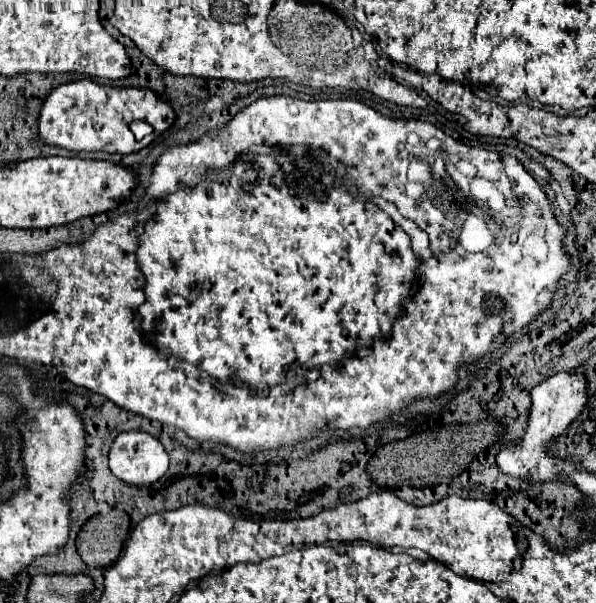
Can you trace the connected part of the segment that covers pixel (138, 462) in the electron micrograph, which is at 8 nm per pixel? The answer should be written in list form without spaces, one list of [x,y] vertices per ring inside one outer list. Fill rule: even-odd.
[[[122,432],[110,448],[110,470],[128,486],[150,486],[168,470],[168,452],[148,432]]]

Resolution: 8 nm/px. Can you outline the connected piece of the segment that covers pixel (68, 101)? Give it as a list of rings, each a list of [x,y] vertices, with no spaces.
[[[76,80],[60,84],[50,90],[36,120],[36,136],[48,146],[60,146],[70,152],[120,152],[130,154],[146,146],[144,140],[136,140],[130,124],[148,122],[154,134],[162,134],[174,122],[172,106],[148,88],[108,88],[92,80]]]

